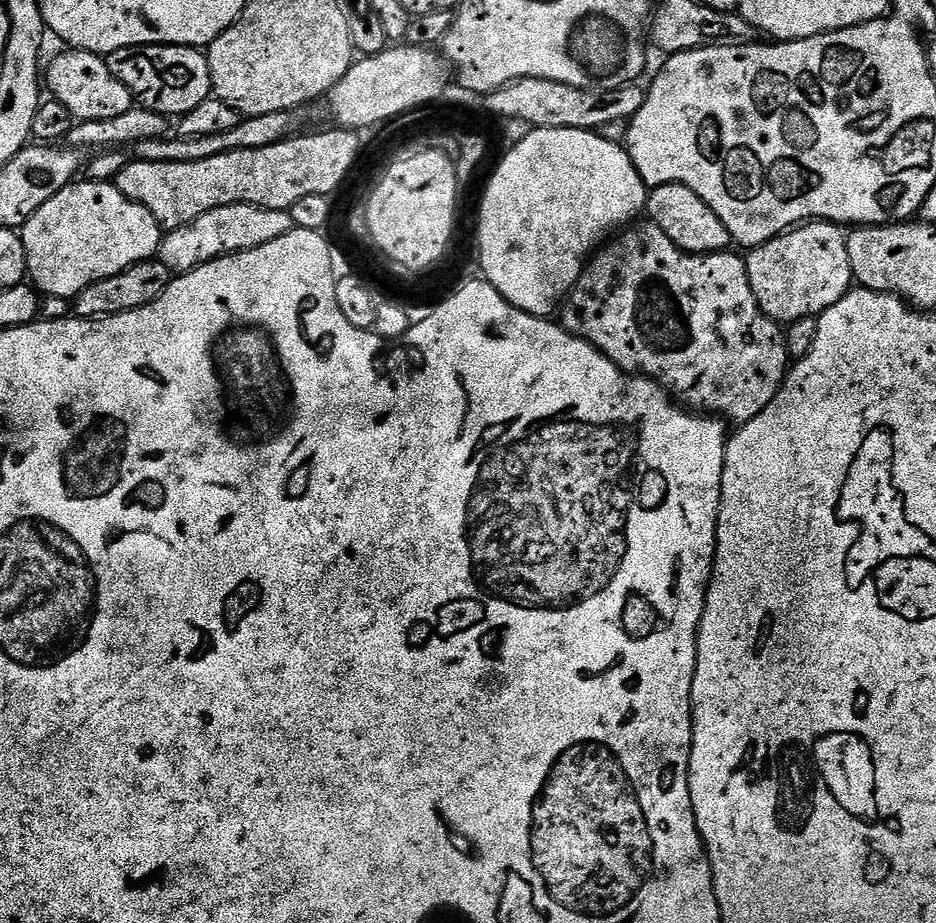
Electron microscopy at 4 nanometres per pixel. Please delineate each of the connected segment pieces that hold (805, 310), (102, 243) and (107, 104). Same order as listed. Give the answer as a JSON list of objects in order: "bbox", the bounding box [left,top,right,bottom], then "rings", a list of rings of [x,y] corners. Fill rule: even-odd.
[{"bbox":[747,222,853,326],"rings":[[[808,222],[797,226],[781,236],[775,236],[765,244],[747,253],[748,277],[750,290],[754,290],[754,298],[764,314],[781,326],[787,326],[796,320],[804,320],[808,316],[819,317],[834,302],[838,302],[853,287],[850,270],[850,254],[846,232],[839,224],[831,222]]]},{"bbox":[22,182,160,298],"rings":[[[73,182],[22,225],[28,276],[44,296],[74,298],[94,282],[110,278],[159,253],[160,223],[143,204],[126,198],[112,182]]]},{"bbox":[46,50,134,122],"rings":[[[64,50],[61,56],[54,57],[52,65],[46,68],[46,88],[52,91],[49,92],[51,99],[62,102],[62,106],[80,122],[118,118],[118,114],[126,114],[134,106],[130,90],[110,74],[107,59],[94,52]]]}]

